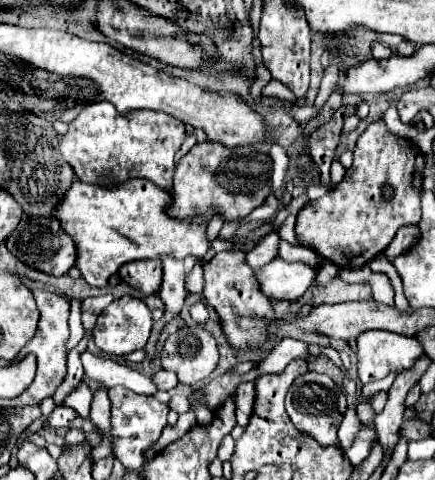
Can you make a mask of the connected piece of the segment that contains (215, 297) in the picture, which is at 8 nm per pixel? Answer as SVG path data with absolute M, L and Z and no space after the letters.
M227 249L221 253L215 253L213 259L203 263L205 271L205 285L203 295L211 307L221 317L223 331L229 339L229 343L237 349L245 347L263 347L263 341L267 339L269 331L277 331L275 313L269 305L269 299L261 293L253 269L245 261L245 251L239 249Z

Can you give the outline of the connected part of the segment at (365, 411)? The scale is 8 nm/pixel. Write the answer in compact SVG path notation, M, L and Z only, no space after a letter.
M370 402L360 403L357 407L357 416L364 425L369 425L375 429L375 411L373 410Z

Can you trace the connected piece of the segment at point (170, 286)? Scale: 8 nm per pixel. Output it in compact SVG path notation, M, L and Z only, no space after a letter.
M163 255L161 263L163 263L163 281L161 281L161 287L159 287L159 297L165 303L165 315L163 315L161 321L155 321L155 325L153 325L153 333L151 333L149 343L145 347L149 357L155 353L155 345L159 341L159 335L165 329L165 325L173 317L179 315L179 311L183 307L183 301L185 301L185 295L187 295L185 285L183 285L183 279L185 279L183 259L175 259L175 257Z

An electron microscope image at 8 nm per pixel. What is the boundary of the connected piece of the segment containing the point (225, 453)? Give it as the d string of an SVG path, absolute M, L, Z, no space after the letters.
M227 435L227 437L223 439L221 447L219 447L219 459L221 459L221 461L229 461L231 455L233 455L233 451L235 451L233 447L235 447L235 441L233 441L231 435Z

